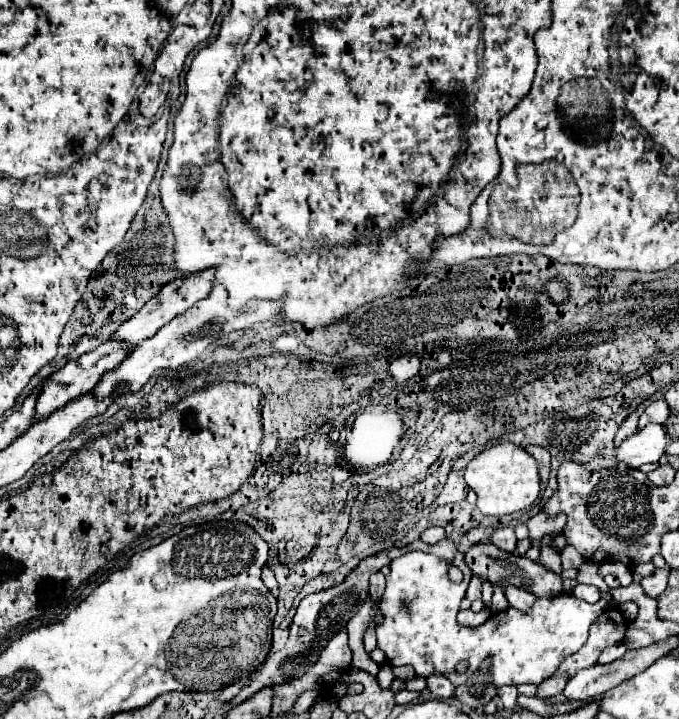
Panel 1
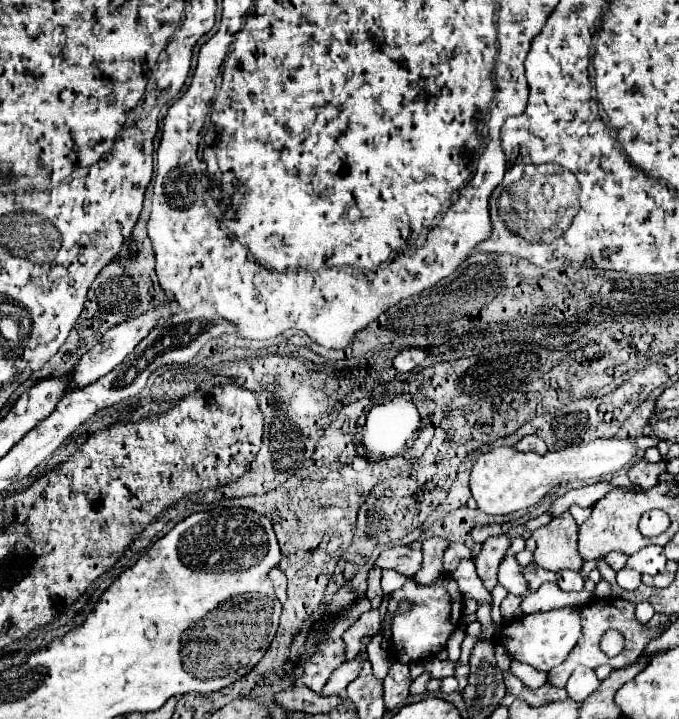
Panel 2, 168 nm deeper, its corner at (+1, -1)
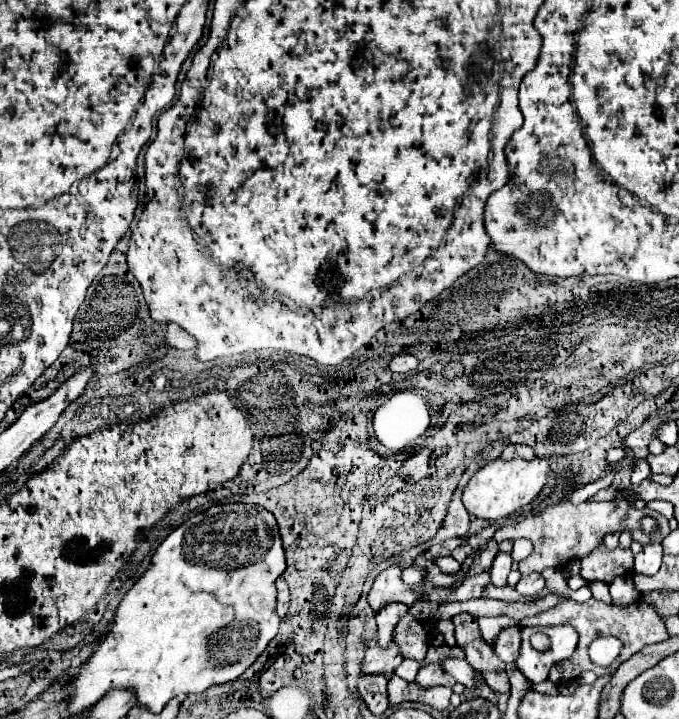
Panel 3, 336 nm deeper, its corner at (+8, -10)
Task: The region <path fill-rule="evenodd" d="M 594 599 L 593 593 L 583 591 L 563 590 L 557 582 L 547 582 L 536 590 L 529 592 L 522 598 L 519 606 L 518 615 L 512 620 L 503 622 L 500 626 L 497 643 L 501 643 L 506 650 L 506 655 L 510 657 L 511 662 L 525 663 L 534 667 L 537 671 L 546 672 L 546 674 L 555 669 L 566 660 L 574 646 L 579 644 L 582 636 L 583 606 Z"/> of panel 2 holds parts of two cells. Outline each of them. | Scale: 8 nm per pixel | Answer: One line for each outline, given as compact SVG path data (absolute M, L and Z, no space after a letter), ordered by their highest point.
M547 582L522 598L518 615L524 616L533 612L546 612L561 607L585 606L594 599L593 593L583 591L563 590L557 582Z
M581 606L561 607L546 612L516 615L500 626L497 643L501 643L511 662L525 663L546 674L566 660L582 636L583 608Z

